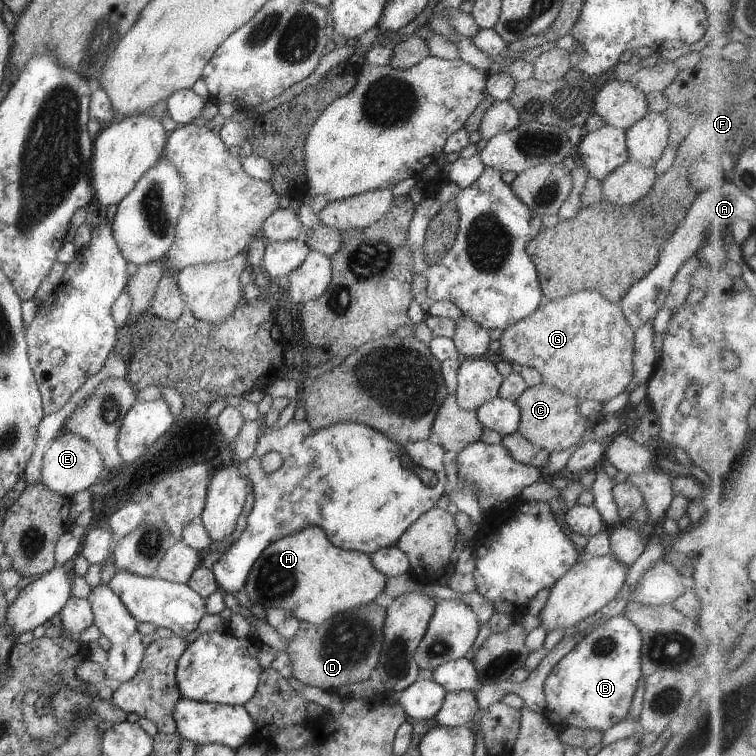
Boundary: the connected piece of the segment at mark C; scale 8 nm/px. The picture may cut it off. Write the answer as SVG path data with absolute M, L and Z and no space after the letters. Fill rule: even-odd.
M544 383L528 387L515 401L520 409L520 420L516 431L535 449L547 450L550 454L577 445L588 428L588 420L578 412L581 401L570 393L547 387Z

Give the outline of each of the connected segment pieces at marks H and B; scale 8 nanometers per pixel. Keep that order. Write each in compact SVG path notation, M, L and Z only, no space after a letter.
M306 527L266 547L253 562L242 590L253 605L261 606L265 611L280 609L291 614L299 622L309 622L318 626L335 614L351 611L373 602L377 595L384 592L386 578L373 567L369 556L336 548L329 543L327 536L319 528Z
M616 615L589 631L565 656L554 662L542 690L545 709L541 715L557 732L566 728L604 732L629 710L641 676L641 636L623 615Z

